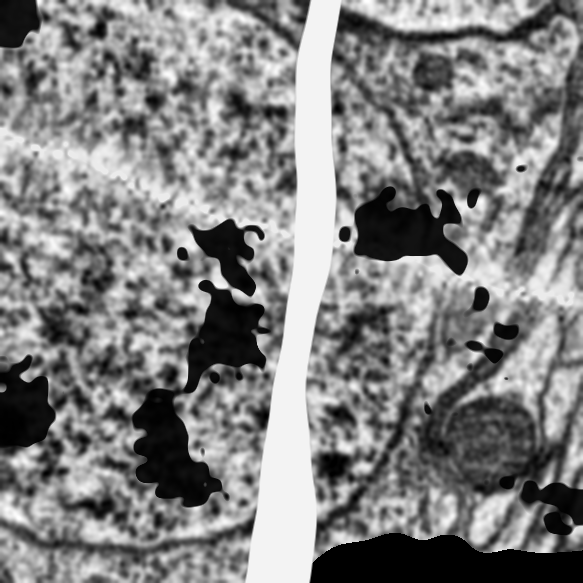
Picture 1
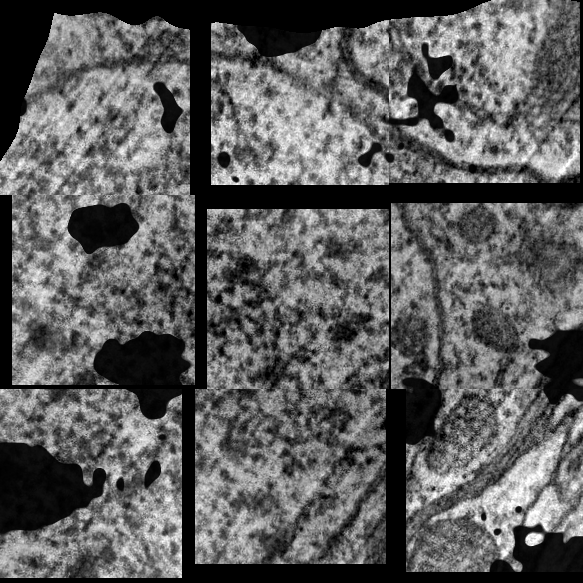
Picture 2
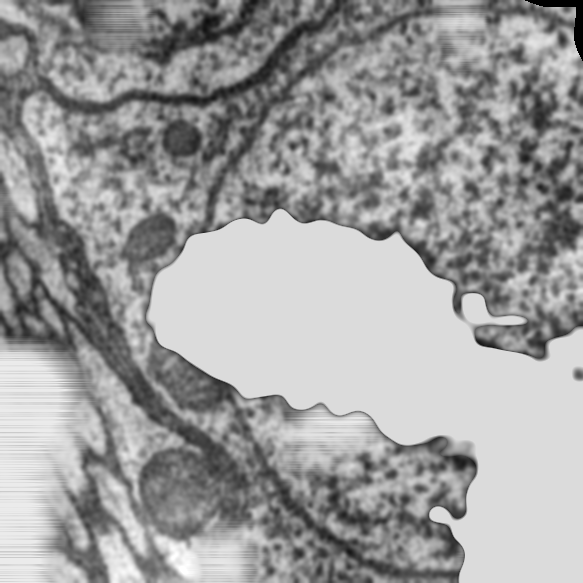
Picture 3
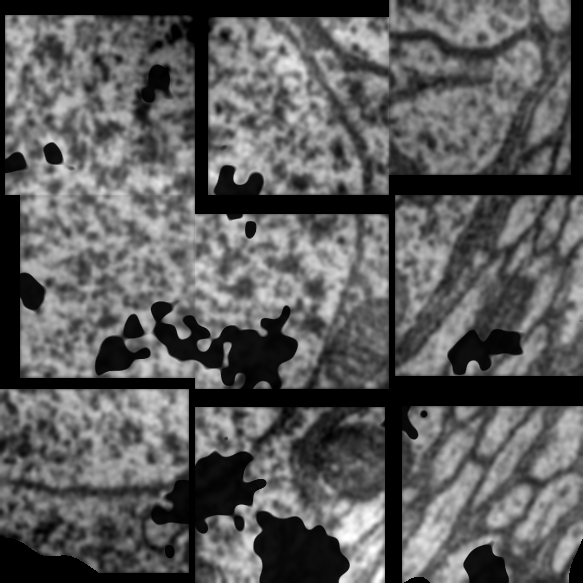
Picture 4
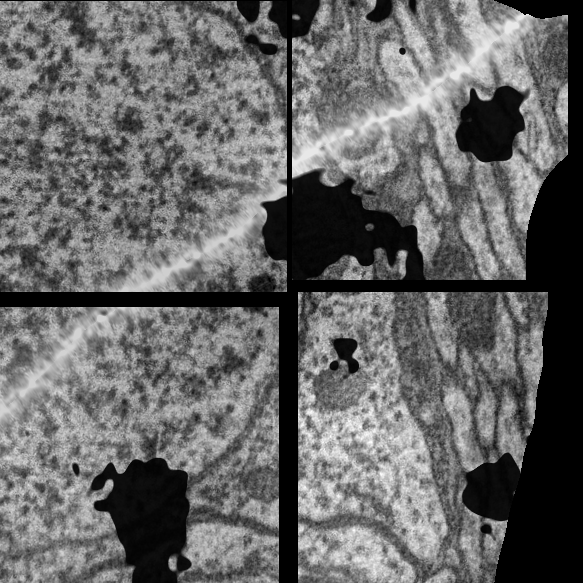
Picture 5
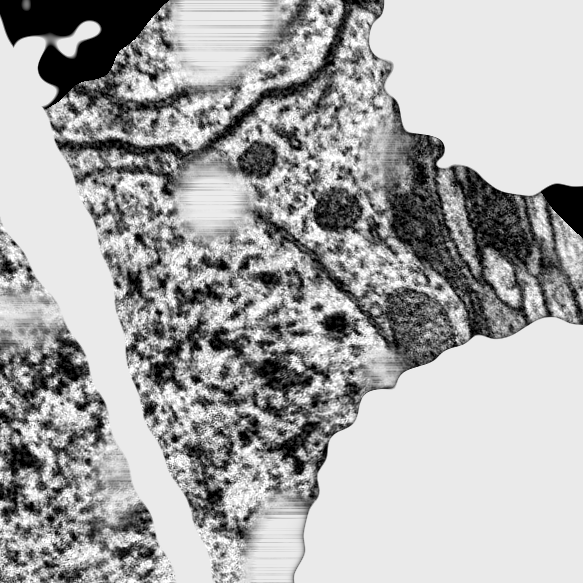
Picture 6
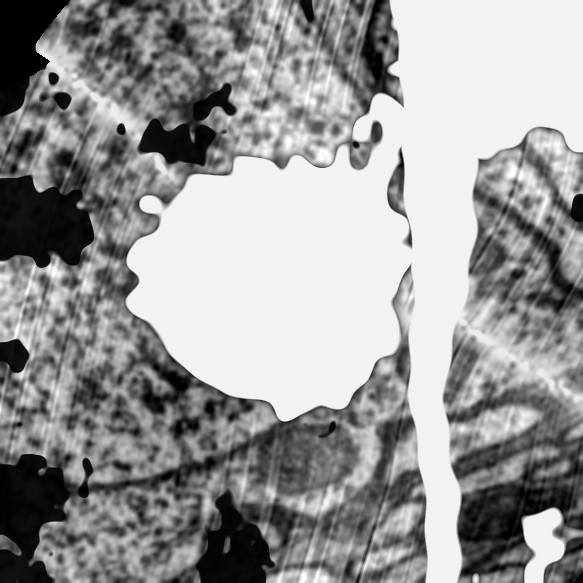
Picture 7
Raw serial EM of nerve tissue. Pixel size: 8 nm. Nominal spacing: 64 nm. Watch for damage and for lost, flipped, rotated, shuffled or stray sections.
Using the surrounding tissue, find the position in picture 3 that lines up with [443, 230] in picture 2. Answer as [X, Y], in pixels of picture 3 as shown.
[208, 143]

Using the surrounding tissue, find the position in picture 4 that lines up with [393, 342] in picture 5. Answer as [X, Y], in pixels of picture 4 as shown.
[449, 241]

